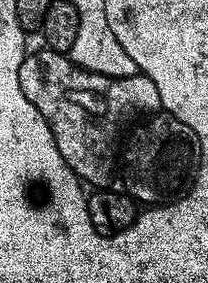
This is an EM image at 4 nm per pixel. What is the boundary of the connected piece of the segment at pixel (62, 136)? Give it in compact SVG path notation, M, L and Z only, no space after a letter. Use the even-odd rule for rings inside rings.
M44 51L28 53L22 59L17 71L21 94L43 114L45 127L51 130L53 144L59 146L61 160L67 162L70 173L86 185L94 184L94 189L104 189L113 174L105 151L117 127L136 112L160 113L159 86L140 74L123 78L95 74L73 63L66 53Z

